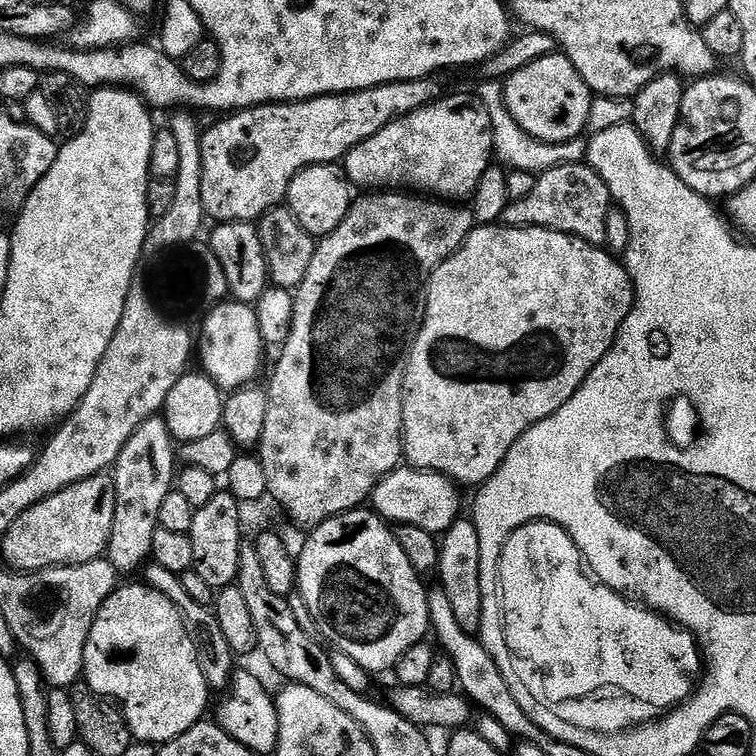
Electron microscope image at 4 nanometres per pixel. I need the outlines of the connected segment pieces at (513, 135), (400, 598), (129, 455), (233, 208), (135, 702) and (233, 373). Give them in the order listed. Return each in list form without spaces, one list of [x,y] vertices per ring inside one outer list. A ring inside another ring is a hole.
[[[485,79],[484,85],[478,91],[478,98],[486,106],[486,110],[490,114],[490,122],[492,123],[492,143],[494,145],[495,155],[498,160],[513,171],[530,172],[539,174],[548,172],[552,168],[556,168],[560,164],[578,164],[583,163],[587,159],[588,140],[580,137],[574,140],[567,140],[562,144],[546,143],[544,140],[534,140],[532,136],[526,134],[518,122],[514,122],[514,118],[508,112],[507,106],[504,104],[504,86],[499,80]]]
[[[357,510],[354,512],[344,512],[340,516],[330,518],[324,524],[319,524],[318,527],[311,529],[308,541],[304,544],[304,549],[298,552],[298,563],[296,566],[296,582],[298,585],[298,593],[305,600],[306,606],[309,608],[310,614],[317,623],[318,628],[324,635],[325,641],[335,651],[348,655],[350,659],[357,663],[369,674],[376,672],[384,672],[395,669],[398,658],[402,658],[402,654],[406,654],[406,650],[410,650],[410,646],[420,644],[423,641],[423,636],[426,637],[430,632],[428,622],[428,593],[429,589],[424,588],[421,573],[416,571],[415,566],[410,562],[410,558],[406,554],[406,550],[402,550],[402,546],[398,546],[396,541],[396,533],[385,521],[381,520],[375,512],[371,510]]]
[[[163,418],[144,420],[142,426],[134,430],[111,469],[116,505],[106,559],[115,566],[117,573],[132,572],[136,567],[137,571],[151,557],[154,530],[160,527],[158,509],[166,494],[174,491],[178,475],[178,452],[172,447],[174,441]]]
[[[436,78],[403,80],[400,84],[380,84],[377,88],[367,88],[361,92],[349,92],[334,96],[316,96],[312,100],[285,102],[283,104],[262,104],[255,108],[245,108],[229,115],[227,118],[221,119],[212,128],[207,129],[200,138],[202,142],[202,206],[205,213],[211,219],[213,216],[213,221],[216,222],[227,222],[229,220],[258,221],[260,217],[267,214],[272,208],[279,208],[287,201],[290,182],[303,168],[308,168],[311,164],[334,164],[343,161],[349,150],[354,146],[358,146],[366,138],[378,134],[378,130],[382,130],[386,125],[391,124],[393,120],[398,120],[401,116],[409,116],[410,113],[417,112],[419,108],[425,108],[428,104],[436,103],[446,92],[446,89],[438,81],[439,79]]]
[[[143,582],[137,584],[128,584],[117,587],[115,592],[110,594],[110,598],[106,598],[106,602],[98,610],[98,614],[94,618],[94,622],[90,626],[90,634],[86,642],[86,650],[84,651],[84,671],[82,673],[83,679],[86,681],[92,691],[97,692],[99,696],[107,698],[109,701],[115,702],[122,709],[124,714],[124,721],[128,723],[128,728],[132,732],[133,741],[141,744],[169,744],[174,738],[178,738],[182,734],[186,734],[186,730],[190,730],[190,726],[200,723],[205,719],[208,708],[208,695],[210,689],[206,678],[202,674],[202,666],[198,662],[198,654],[196,647],[192,641],[192,635],[186,630],[184,619],[180,611],[172,602],[170,598],[166,598],[166,594],[162,594],[158,590],[149,588]]]
[[[221,302],[204,320],[204,333],[198,336],[199,367],[221,390],[235,390],[251,385],[260,372],[260,348],[264,344],[258,330],[255,307],[235,302]]]

